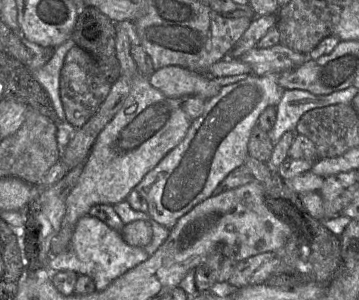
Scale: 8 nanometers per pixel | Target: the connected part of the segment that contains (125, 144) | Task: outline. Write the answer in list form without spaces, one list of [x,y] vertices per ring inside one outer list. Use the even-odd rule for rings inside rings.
[[[116,29],[115,51],[120,66],[120,74],[130,83],[130,92],[121,109],[102,129],[84,162],[84,168],[75,186],[66,198],[66,210],[58,234],[51,242],[50,254],[55,256],[69,249],[78,220],[88,215],[94,205],[115,205],[125,201],[128,194],[173,148],[186,136],[188,129],[203,111],[206,101],[196,96],[167,97],[149,83],[149,78],[141,75],[130,53],[131,43],[124,29]]]

